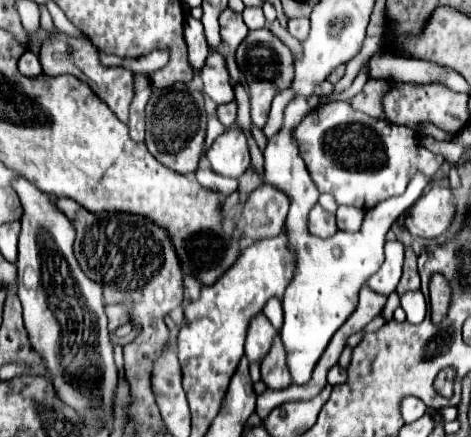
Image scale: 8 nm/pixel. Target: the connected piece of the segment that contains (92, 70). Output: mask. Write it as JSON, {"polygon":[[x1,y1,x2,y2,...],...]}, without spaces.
{"polygon":[[57,31,41,47,39,59,41,59,41,65,43,65,43,73,47,73,47,75,61,75,61,73,75,75,77,79,87,83,95,91,95,95,99,95,111,107,111,111,119,117,119,121,127,123,129,105,131,105,131,99,133,99,133,75,131,75,129,69,123,69,123,67,103,67,97,59,97,51,95,51,95,45,91,41,73,39,65,33]]}

